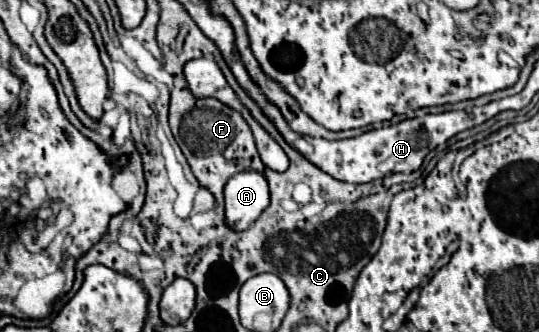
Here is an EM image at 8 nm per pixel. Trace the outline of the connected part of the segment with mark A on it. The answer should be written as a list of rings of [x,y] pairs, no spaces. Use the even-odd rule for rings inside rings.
[[[245,170],[225,186],[225,216],[235,230],[245,230],[269,206],[269,184],[261,172]]]

